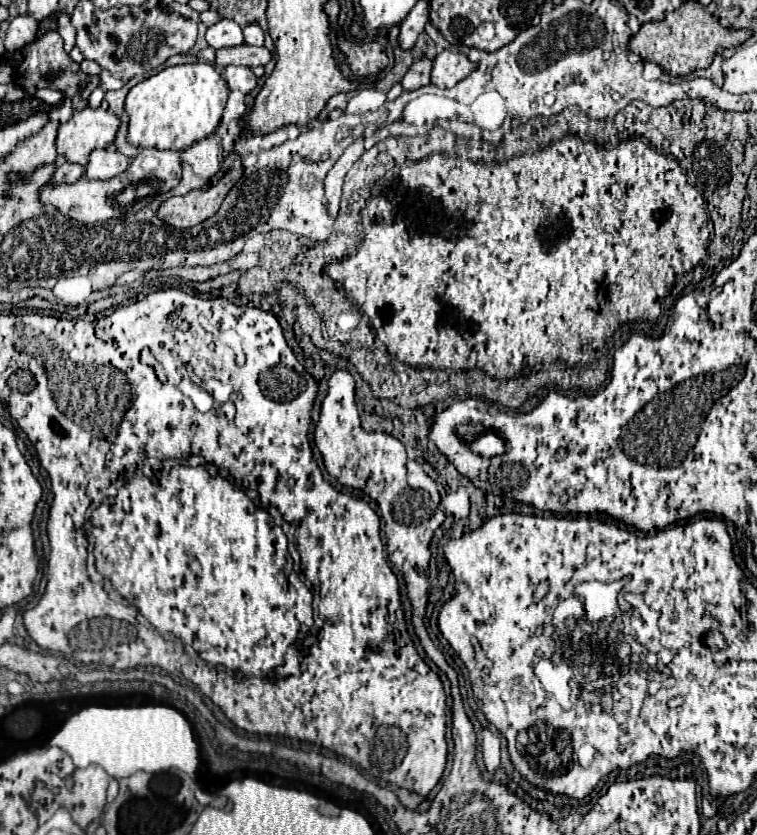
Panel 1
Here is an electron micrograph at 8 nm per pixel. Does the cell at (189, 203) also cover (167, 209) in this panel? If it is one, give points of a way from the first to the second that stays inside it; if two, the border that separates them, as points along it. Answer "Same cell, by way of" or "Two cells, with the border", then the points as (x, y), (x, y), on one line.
Same cell, by way of (179, 209)

